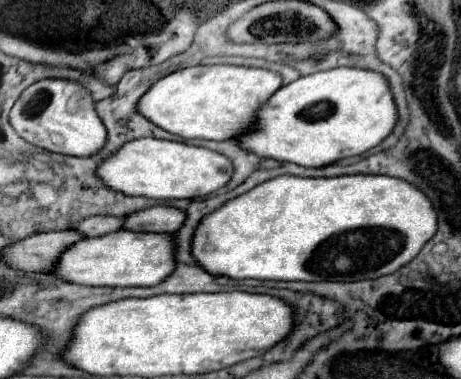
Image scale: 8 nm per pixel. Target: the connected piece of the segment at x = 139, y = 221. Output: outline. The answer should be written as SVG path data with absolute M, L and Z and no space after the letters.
M150 206L144 208L142 212L132 212L124 216L124 230L134 230L134 232L166 232L172 234L176 232L186 214L178 208L172 206Z

